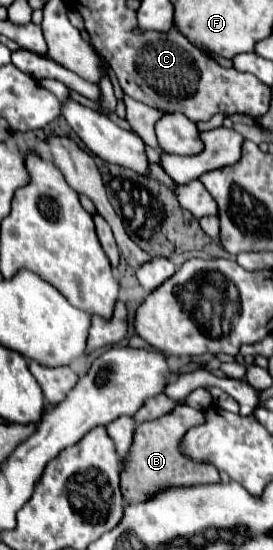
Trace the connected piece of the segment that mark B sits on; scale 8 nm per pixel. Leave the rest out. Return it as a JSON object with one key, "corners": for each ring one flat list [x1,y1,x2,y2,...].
{"corners":[[187,404,175,406,165,416,143,422,137,426,131,450,125,460,121,460,121,492,125,506,147,502,159,492,167,488,183,488,183,486,199,486,199,484,219,484,219,472,211,464,193,464,183,460,179,452,179,442,185,432,203,420,201,410,195,410]]}

